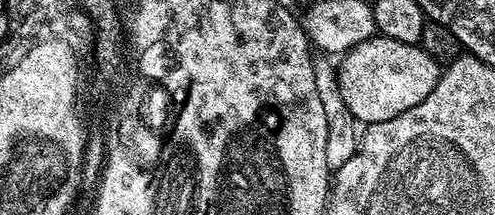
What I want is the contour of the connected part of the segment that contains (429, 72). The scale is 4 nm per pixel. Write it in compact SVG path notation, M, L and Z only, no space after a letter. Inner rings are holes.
M380 35L359 43L339 62L336 80L343 103L355 121L363 125L386 122L418 105L433 90L441 74L438 62L418 44L403 44Z

